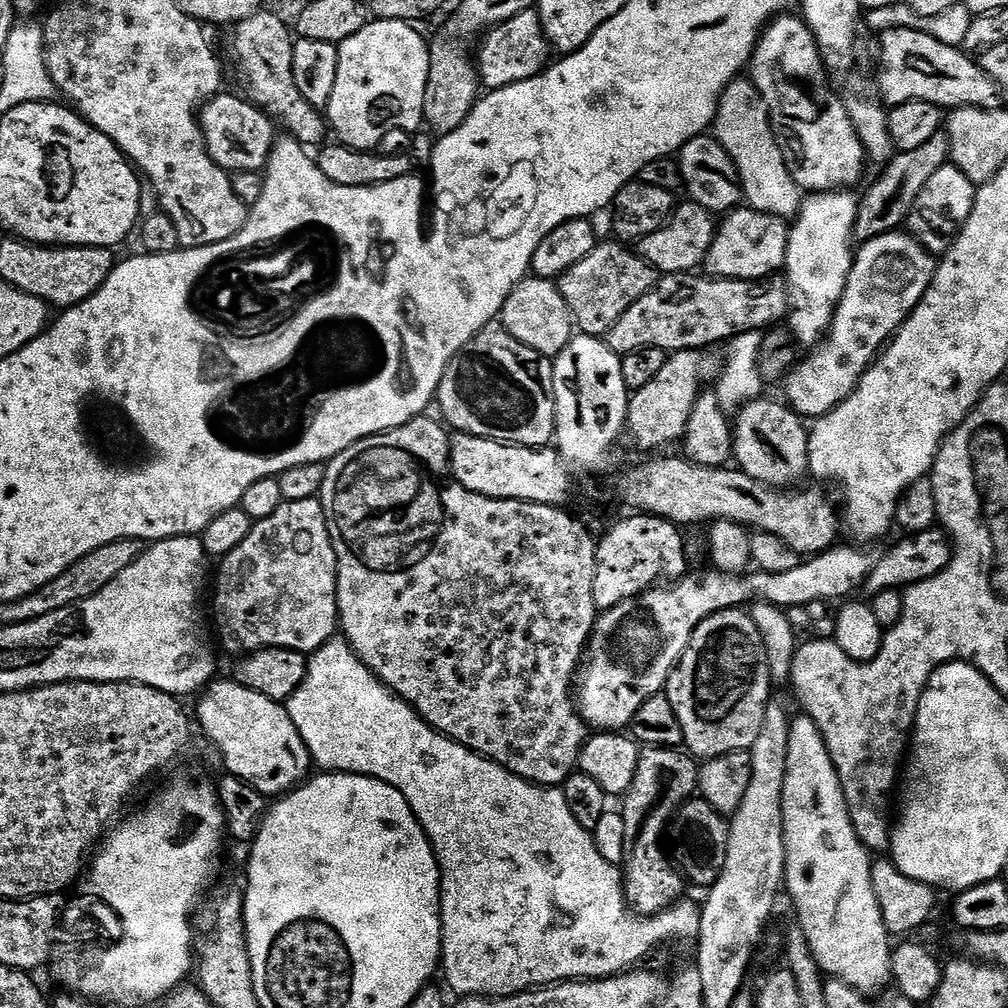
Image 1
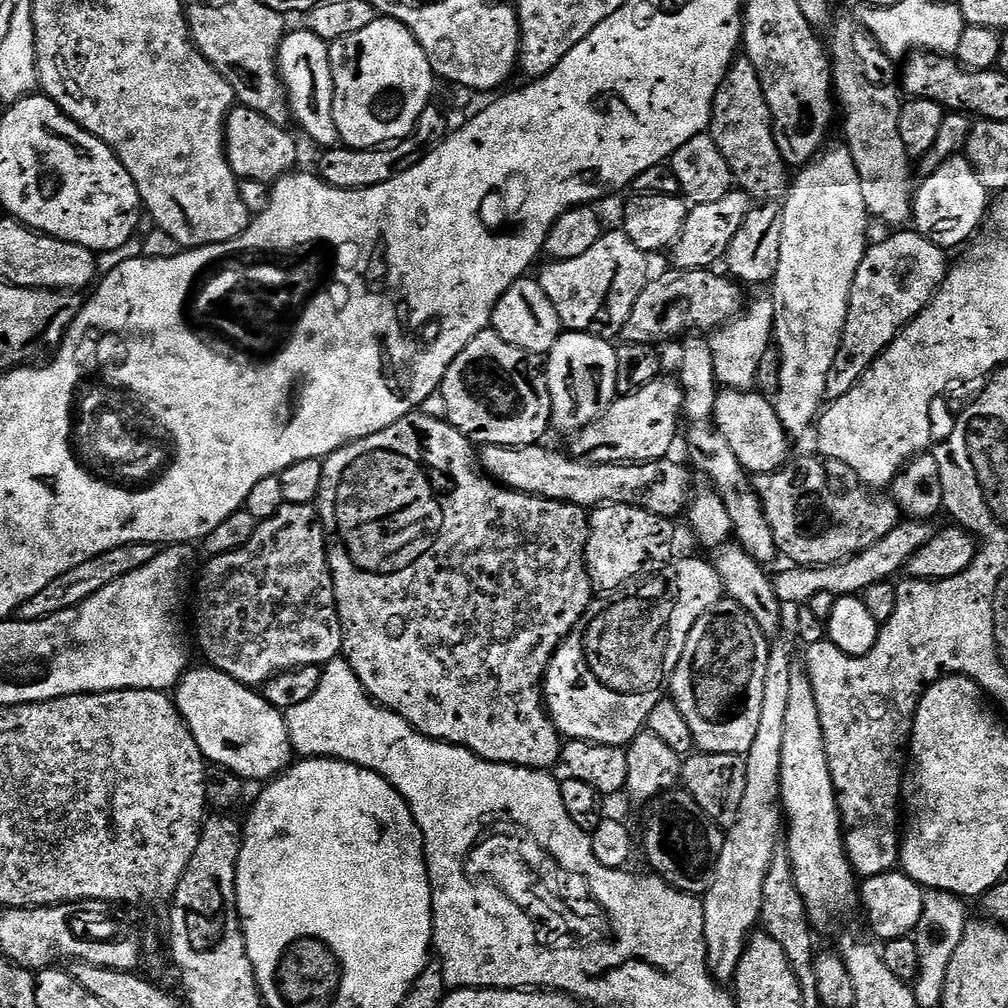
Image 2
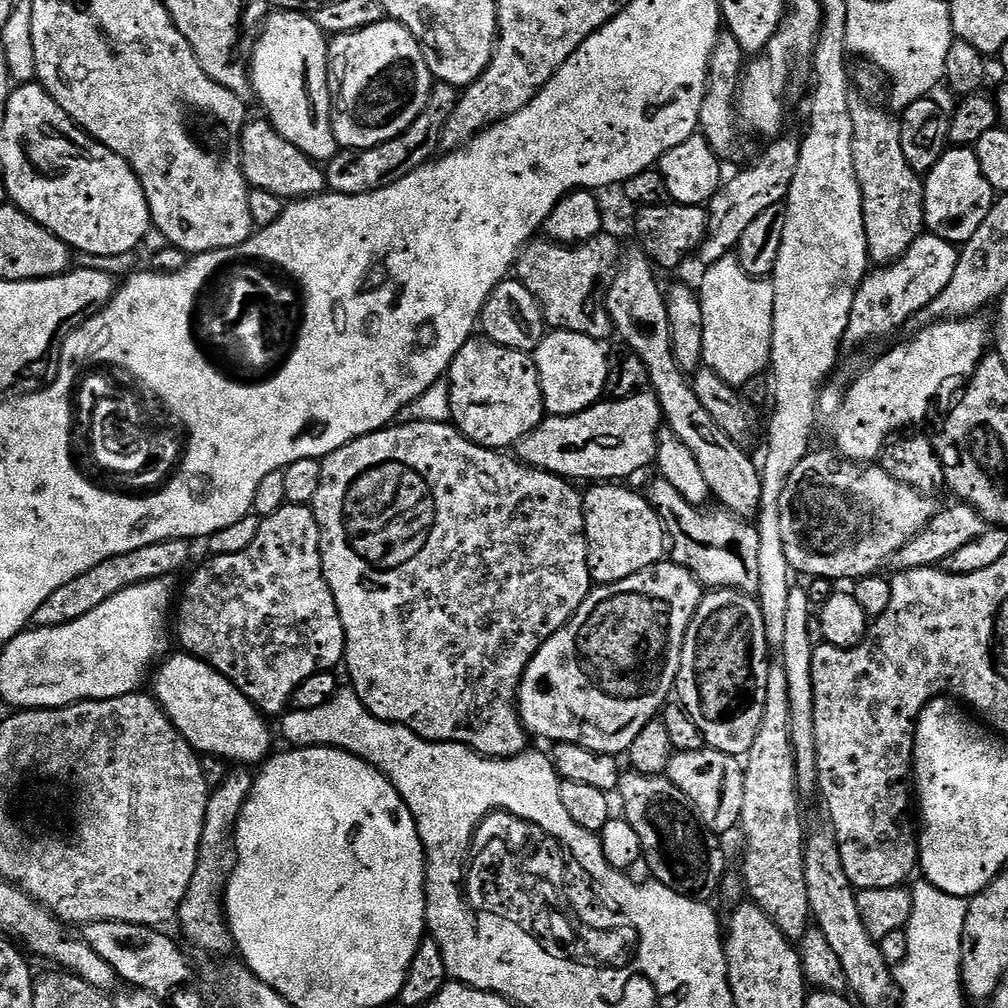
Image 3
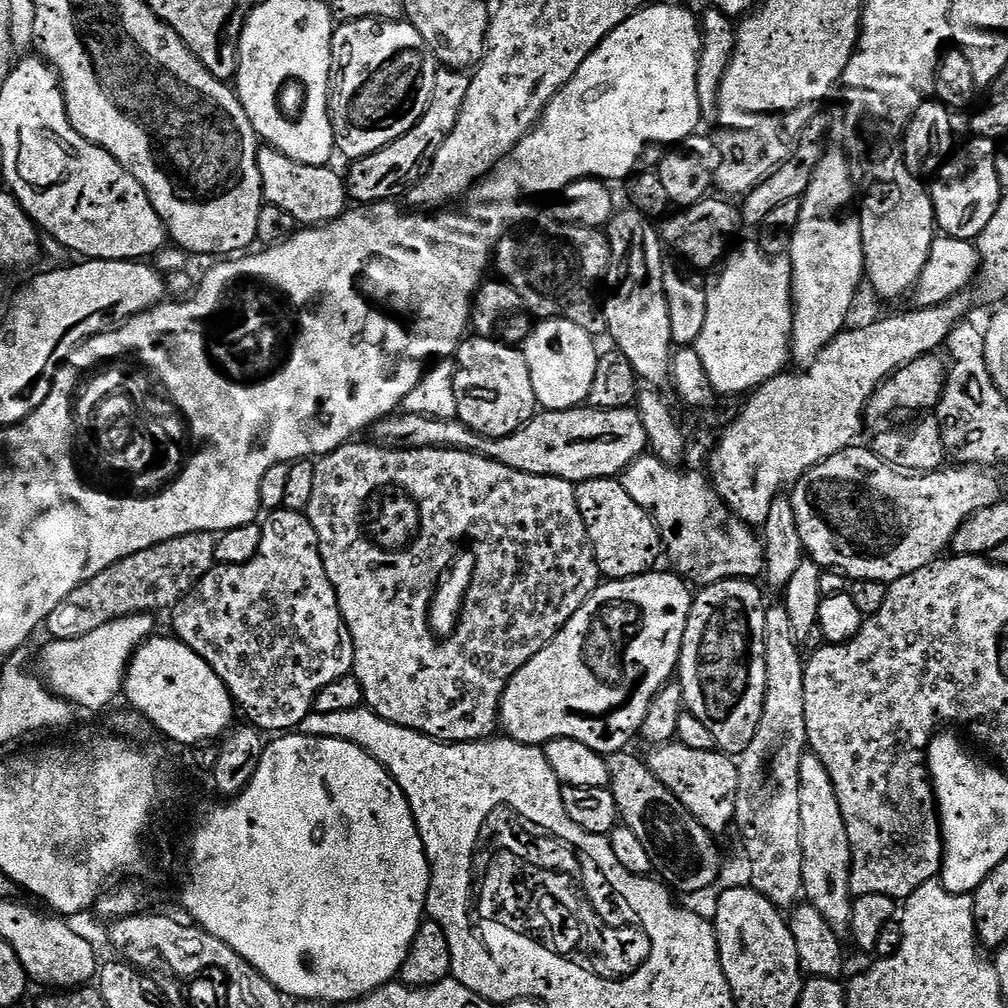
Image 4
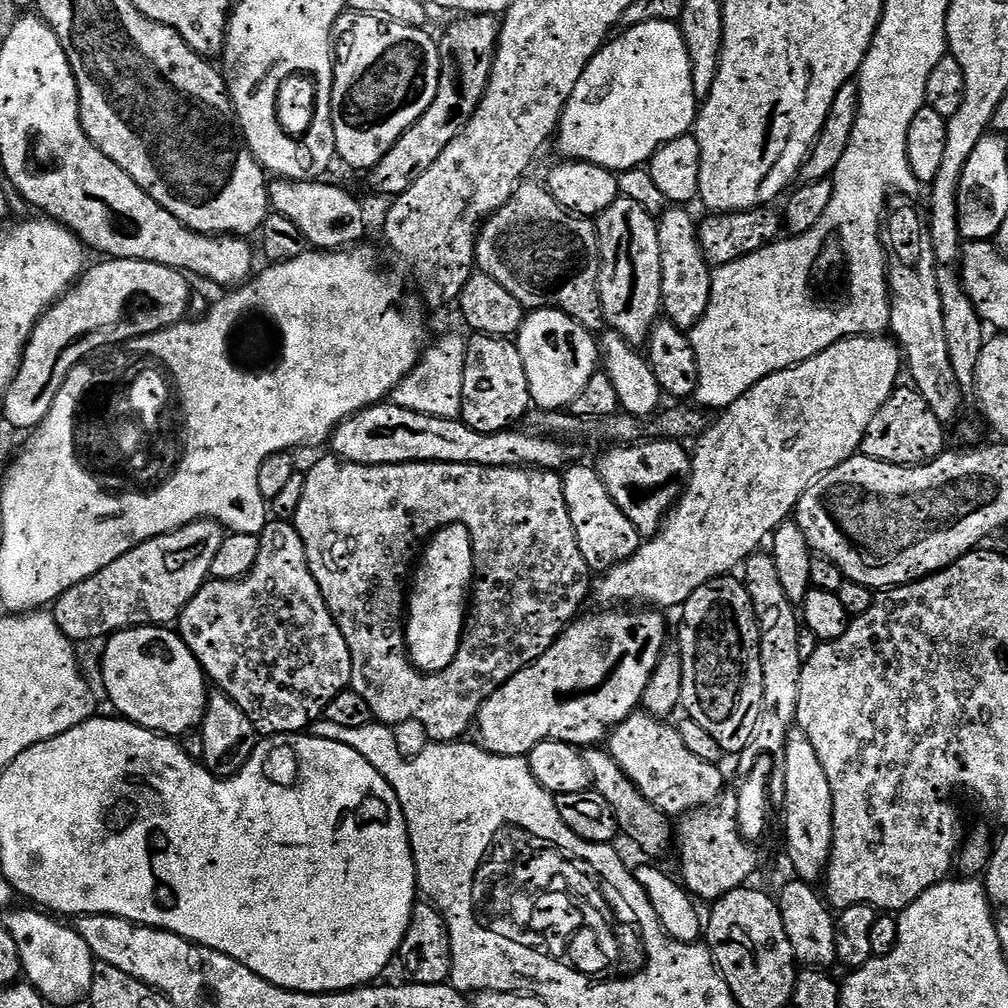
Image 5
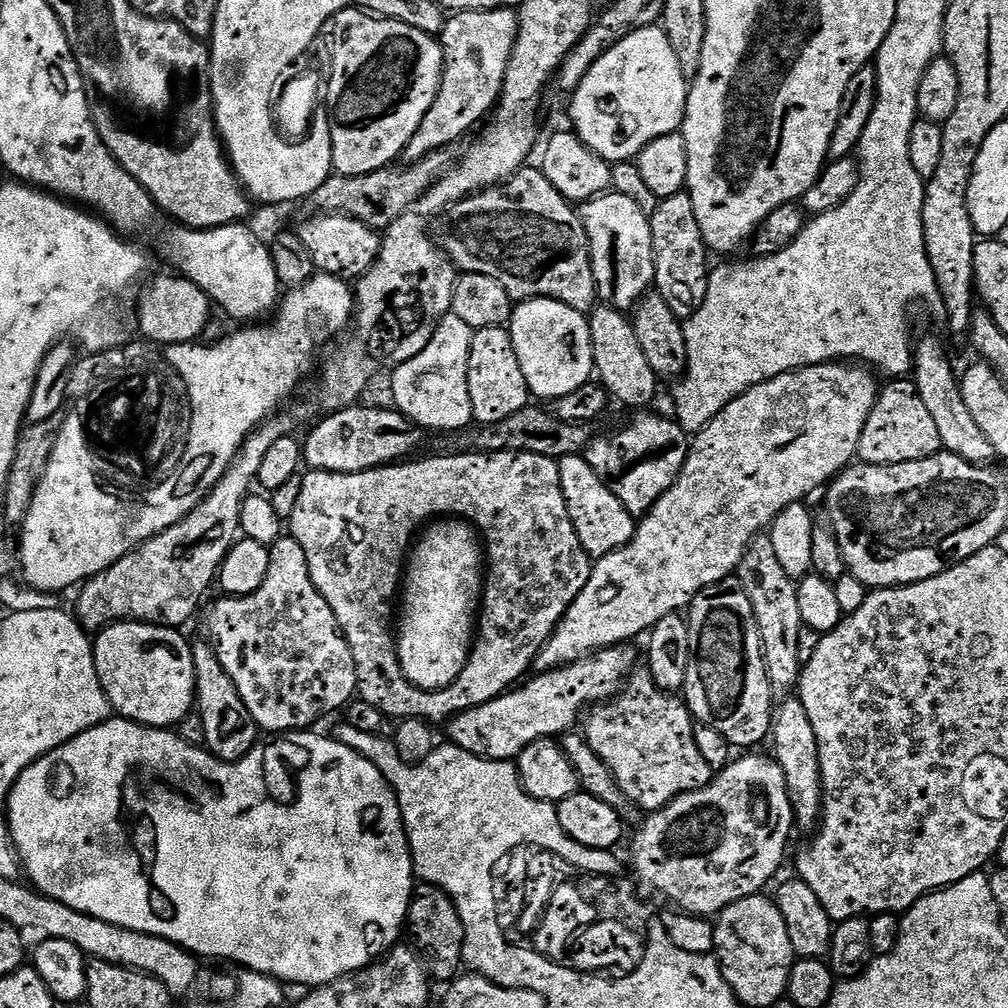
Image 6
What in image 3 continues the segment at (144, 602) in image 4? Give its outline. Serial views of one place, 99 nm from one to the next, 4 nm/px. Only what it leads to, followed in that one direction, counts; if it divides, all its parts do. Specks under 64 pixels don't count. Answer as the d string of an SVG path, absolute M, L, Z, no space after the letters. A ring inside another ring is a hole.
M167 540L161 544L139 548L130 554L115 556L106 562L98 562L98 566L86 570L86 574L78 574L78 578L66 582L66 586L58 586L58 590L54 590L54 594L50 594L50 598L46 598L46 602L38 606L32 624L37 628L53 628L69 624L90 614L90 610L98 610L102 602L118 594L123 588L132 587L147 580L160 579L163 576L175 577L176 572L182 571L187 566L188 559L192 556L188 548L191 548L189 541Z

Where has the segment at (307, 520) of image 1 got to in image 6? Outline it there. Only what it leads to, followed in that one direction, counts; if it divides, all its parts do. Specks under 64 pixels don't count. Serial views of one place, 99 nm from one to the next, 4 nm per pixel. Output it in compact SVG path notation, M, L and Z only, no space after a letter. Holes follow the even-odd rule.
M291 534L281 535L280 539L273 542L269 547L270 570L266 570L266 582L254 590L254 594L245 596L226 596L221 595L220 600L216 600L208 608L208 617L205 618L204 624L208 627L207 643L212 645L214 654L218 656L218 662L222 662L222 670L230 674L234 686L238 686L238 694L244 700L246 710L254 718L257 729L268 731L268 734L283 734L285 732L295 732L297 730L308 730L313 727L315 720L320 720L323 716L328 716L331 712L339 713L341 709L352 703L357 695L356 691L356 671L354 670L354 658L348 649L346 638L341 634L338 622L322 594L314 586L310 578L310 566L306 562L306 550L298 546L296 539Z

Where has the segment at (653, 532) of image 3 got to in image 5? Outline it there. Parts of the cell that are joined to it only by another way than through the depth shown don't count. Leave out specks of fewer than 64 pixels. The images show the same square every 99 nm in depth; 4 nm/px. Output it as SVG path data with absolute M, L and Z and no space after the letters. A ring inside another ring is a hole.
M576 464L570 468L563 473L562 479L566 506L570 510L570 522L578 538L578 550L582 550L582 558L586 558L593 573L603 574L633 556L640 548L642 537L634 522L630 522L630 518L626 518L622 510L618 510L618 502L610 498L595 467L587 468L584 464Z

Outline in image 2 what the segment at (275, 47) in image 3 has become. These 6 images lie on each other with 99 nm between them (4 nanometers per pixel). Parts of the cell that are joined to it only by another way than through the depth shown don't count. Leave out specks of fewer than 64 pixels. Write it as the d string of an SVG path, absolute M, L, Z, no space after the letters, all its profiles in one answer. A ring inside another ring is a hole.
M306 30L289 31L280 44L278 63L280 77L288 89L288 105L292 107L292 119L321 149L327 150L340 140L338 130L334 126L334 110L332 95L332 63L328 53L329 45L322 38L310 34Z

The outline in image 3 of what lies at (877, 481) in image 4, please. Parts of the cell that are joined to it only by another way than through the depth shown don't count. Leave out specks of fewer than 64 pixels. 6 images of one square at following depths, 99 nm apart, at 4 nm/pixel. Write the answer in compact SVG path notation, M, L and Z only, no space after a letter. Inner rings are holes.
M809 451L806 458L802 458L802 462L798 462L798 466L794 466L794 474L790 474L790 482L786 482L786 490L780 499L780 517L782 518L782 546L786 546L786 560L788 565L792 567L793 573L800 572L807 578L819 578L821 580L830 580L839 582L839 580L848 580L847 582L855 582L861 580L863 576L875 576L881 571L880 568L884 563L891 561L898 550L902 550L907 546L922 529L927 528L932 523L933 518L937 516L938 505L935 499L929 498L923 492L915 492L910 486L906 486L902 482L898 482L889 474L887 467L884 466L865 466L860 462L853 462L835 451L816 452Z

